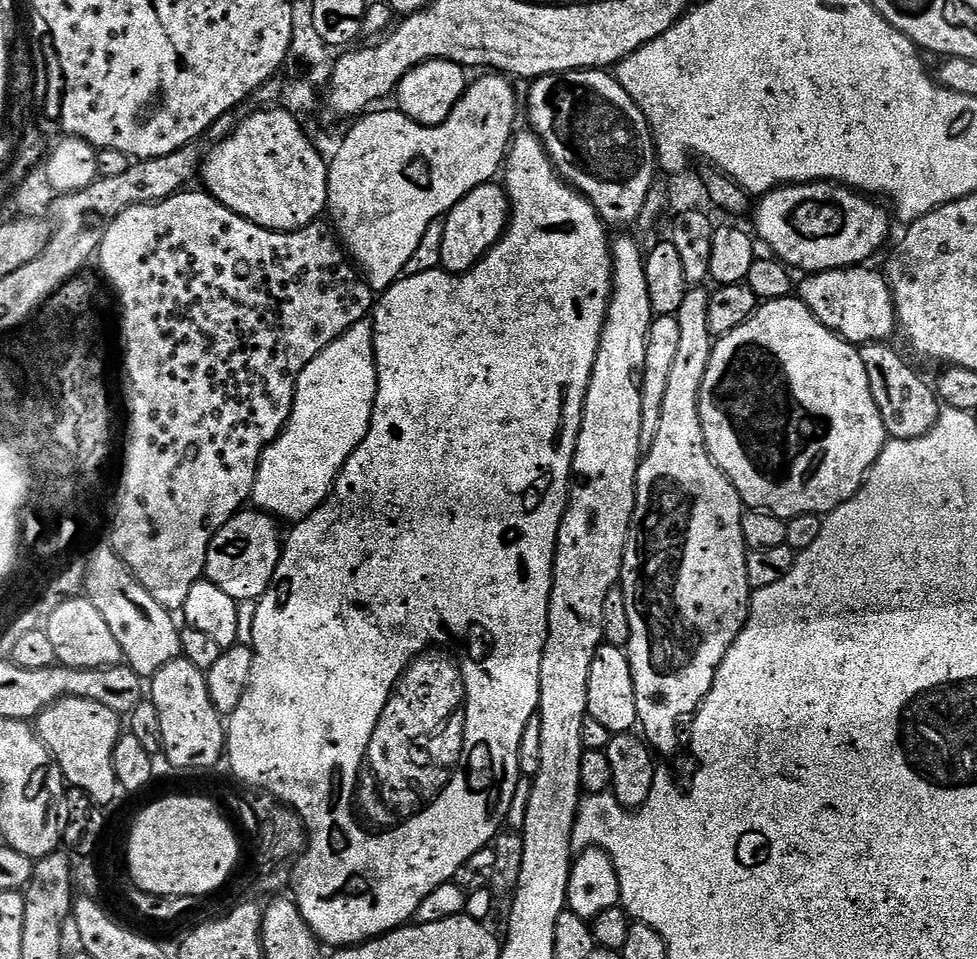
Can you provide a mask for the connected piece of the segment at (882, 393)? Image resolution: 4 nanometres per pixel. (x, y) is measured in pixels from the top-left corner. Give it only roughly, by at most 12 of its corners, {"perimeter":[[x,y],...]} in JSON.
{"perimeter":[[888,342],[860,348],[894,440],[931,431],[937,393]]}

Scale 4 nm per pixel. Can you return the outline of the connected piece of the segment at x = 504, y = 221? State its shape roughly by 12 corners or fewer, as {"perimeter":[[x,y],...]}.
{"perimeter":[[489,182],[443,217],[445,272],[468,272],[500,241],[507,191]]}

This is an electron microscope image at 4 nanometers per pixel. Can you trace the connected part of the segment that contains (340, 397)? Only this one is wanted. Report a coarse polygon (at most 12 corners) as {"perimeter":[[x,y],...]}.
{"perimeter":[[372,321],[302,370],[251,503],[317,512],[372,426]]}

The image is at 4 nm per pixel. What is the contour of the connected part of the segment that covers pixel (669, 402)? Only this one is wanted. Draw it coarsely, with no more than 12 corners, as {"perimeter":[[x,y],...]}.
{"perimeter":[[689,287],[622,573],[638,724],[661,757],[748,621],[746,505],[700,417]]}

